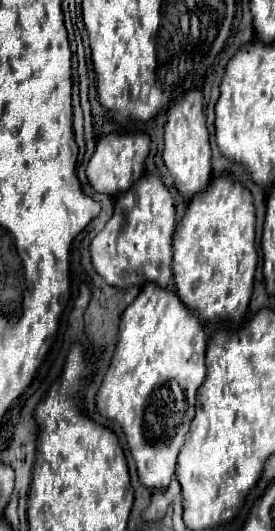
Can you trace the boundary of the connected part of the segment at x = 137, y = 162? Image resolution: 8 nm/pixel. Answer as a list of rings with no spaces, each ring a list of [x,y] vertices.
[[[111,133],[111,135],[101,137],[87,165],[87,179],[91,187],[107,195],[117,195],[117,193],[127,191],[127,187],[131,187],[131,183],[135,183],[143,175],[143,167],[145,167],[149,149],[151,149],[151,141],[143,133],[127,133],[127,135]]]

